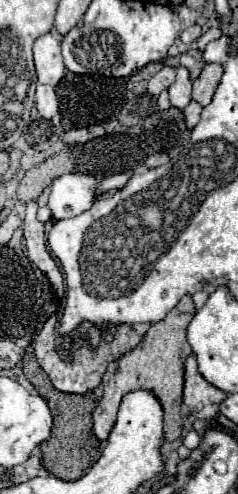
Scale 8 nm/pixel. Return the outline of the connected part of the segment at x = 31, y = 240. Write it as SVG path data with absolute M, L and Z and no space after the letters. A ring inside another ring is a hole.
M36 202L26 204L26 218L24 218L24 240L28 248L28 258L42 270L42 274L48 276L54 292L64 298L64 278L56 264L56 260L50 256L46 248L46 236L44 236L44 224L36 220Z

